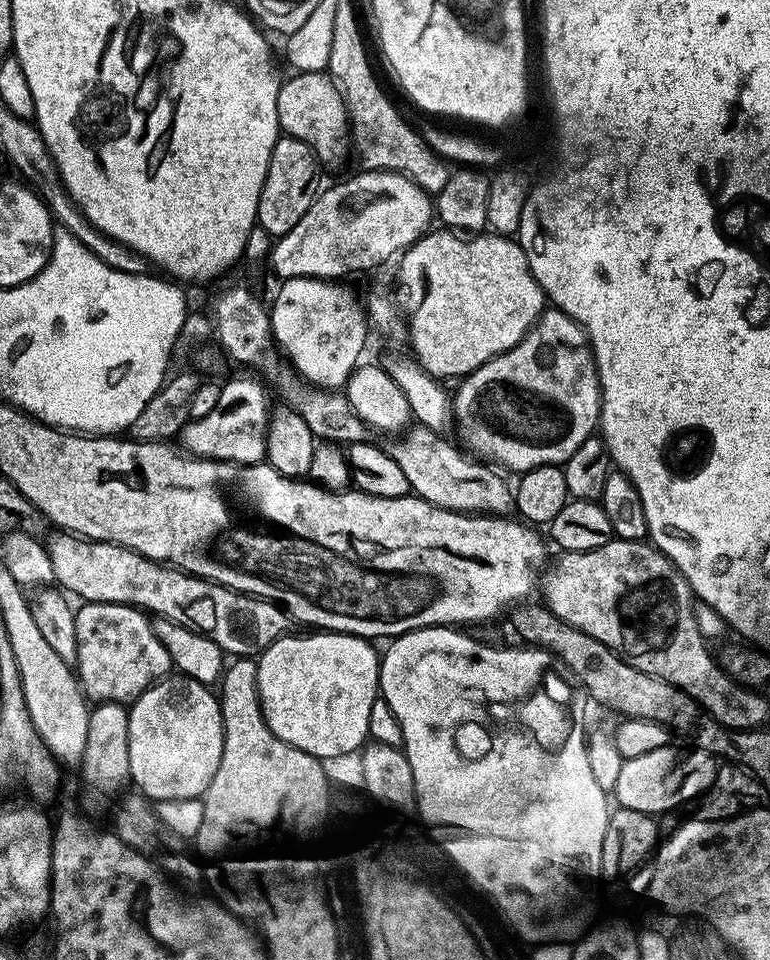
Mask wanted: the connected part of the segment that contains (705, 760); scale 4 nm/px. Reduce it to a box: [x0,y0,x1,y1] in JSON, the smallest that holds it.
[614,746,718,814]

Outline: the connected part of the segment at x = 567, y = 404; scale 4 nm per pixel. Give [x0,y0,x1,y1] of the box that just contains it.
[454,306,600,474]

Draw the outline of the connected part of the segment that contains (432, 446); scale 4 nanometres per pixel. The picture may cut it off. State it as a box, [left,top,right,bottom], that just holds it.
[390,426,514,514]

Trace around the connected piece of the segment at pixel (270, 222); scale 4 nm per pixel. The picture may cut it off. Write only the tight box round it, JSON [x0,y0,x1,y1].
[256,134,318,238]

